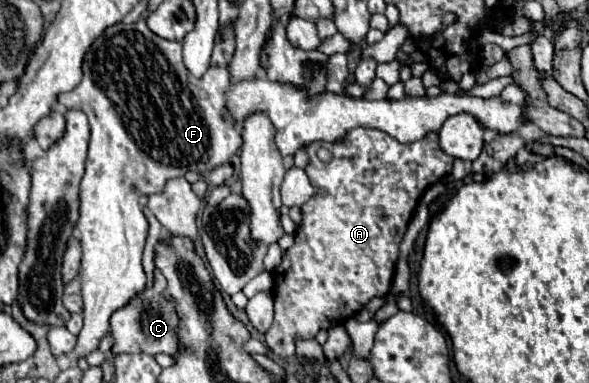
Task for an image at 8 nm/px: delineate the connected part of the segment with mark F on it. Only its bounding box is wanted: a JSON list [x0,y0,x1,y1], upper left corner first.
[59,21,525,361]

